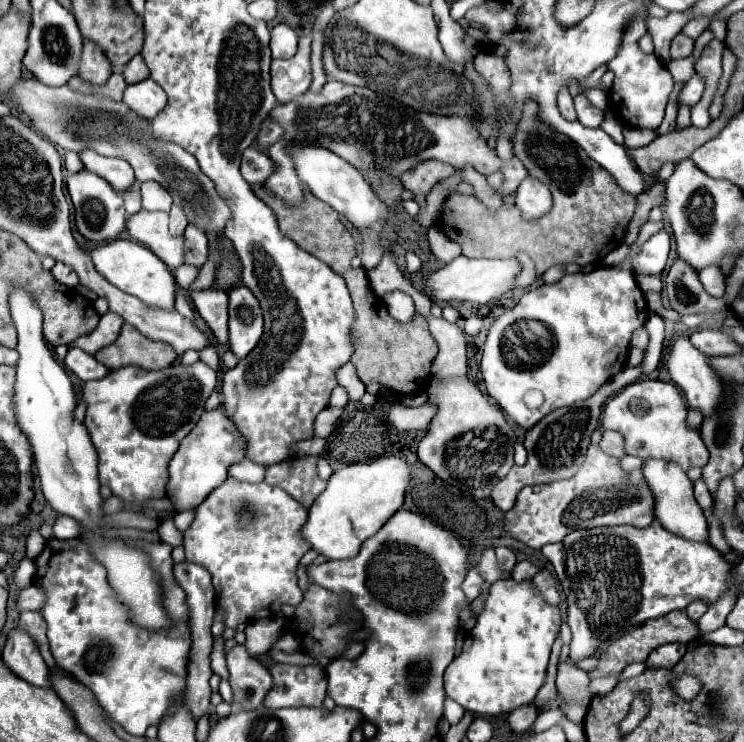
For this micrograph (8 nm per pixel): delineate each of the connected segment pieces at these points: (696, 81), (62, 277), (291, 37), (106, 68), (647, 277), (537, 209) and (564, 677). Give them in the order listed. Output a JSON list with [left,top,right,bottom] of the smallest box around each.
[[680,74,706,106],[52,262,78,288],[270,22,298,58],[76,40,114,86],[636,272,662,292],[516,176,552,222],[558,664,590,700]]

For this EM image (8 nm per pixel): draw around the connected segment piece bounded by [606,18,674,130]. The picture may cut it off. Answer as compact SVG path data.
M644 18L632 20L632 24L628 26L628 32L624 34L624 44L618 56L606 64L608 70L614 72L614 86L610 90L610 100L612 100L612 108L616 110L616 114L628 126L656 130L664 120L664 110L668 104L668 96L674 88L674 80L668 68L660 64L660 60L654 54L644 54L640 50L638 40L644 34L646 34Z

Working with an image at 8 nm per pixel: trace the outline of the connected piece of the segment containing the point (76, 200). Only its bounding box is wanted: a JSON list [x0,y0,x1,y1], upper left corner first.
[66,170,126,242]

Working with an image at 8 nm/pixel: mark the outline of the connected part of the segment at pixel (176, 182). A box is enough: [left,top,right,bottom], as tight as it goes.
[10,78,232,238]

